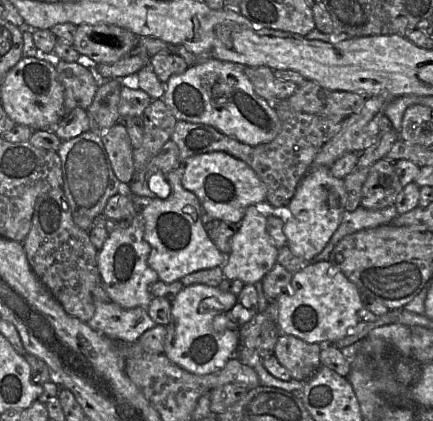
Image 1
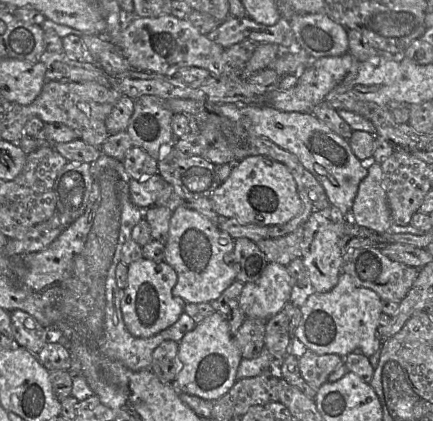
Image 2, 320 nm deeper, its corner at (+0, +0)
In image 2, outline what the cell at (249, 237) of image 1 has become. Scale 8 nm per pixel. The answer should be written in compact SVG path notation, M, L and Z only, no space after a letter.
M269 262L261 277L250 283L245 283L239 297L239 305L247 318L259 318L268 320L282 310L284 305L290 301L291 290L294 280L287 272L285 266Z

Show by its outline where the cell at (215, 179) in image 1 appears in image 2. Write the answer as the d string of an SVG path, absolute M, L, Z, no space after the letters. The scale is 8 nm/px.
M262 155L246 157L233 165L229 177L214 191L210 201L219 216L259 226L284 224L302 210L297 185L289 169Z

